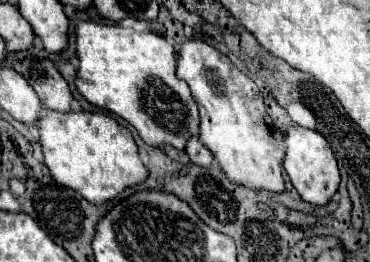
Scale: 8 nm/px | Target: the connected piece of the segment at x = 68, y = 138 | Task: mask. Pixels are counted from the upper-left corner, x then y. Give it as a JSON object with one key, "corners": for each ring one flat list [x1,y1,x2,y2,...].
{"corners":[[49,110,43,118,39,118,37,126,39,126,39,134,41,134,39,142,43,146,45,166,49,168,51,178,61,186,67,186,67,188,79,192,91,204,111,202,125,188,135,186,135,184,143,184,149,176,149,170,145,168,145,164,139,158,139,150,137,150,137,144,135,144,131,132,125,126,117,124,111,116,105,116,105,114,99,114,99,112,61,114,61,112,51,112]]}

